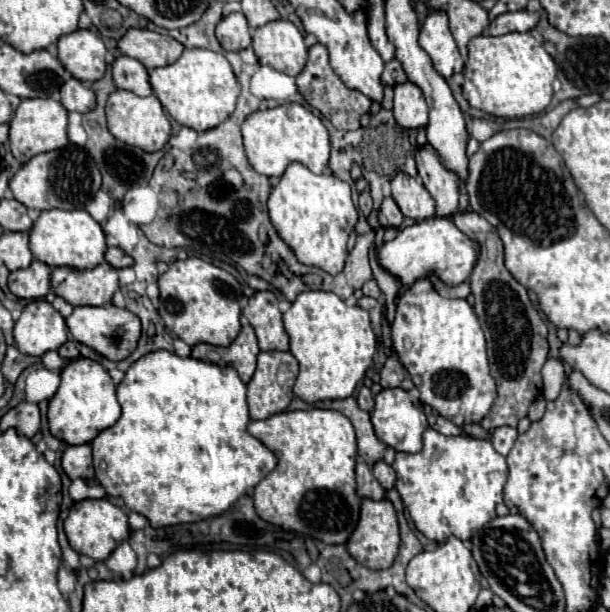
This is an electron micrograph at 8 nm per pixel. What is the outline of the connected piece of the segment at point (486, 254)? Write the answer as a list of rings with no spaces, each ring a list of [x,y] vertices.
[[[466,211],[464,215],[454,215],[456,227],[478,243],[478,263],[470,275],[472,295],[474,295],[474,311],[480,319],[482,331],[486,335],[490,373],[496,381],[496,401],[490,409],[490,415],[482,419],[482,429],[492,433],[496,427],[508,425],[516,427],[516,423],[526,417],[530,403],[542,395],[542,365],[548,357],[548,329],[540,313],[534,309],[528,299],[526,287],[520,285],[504,265],[504,247],[496,233],[496,229],[478,213]]]

